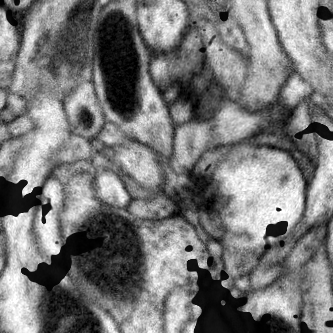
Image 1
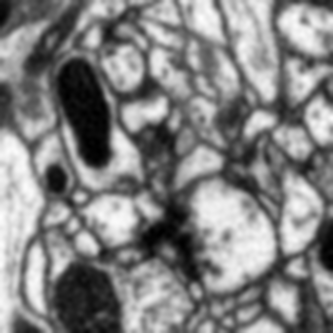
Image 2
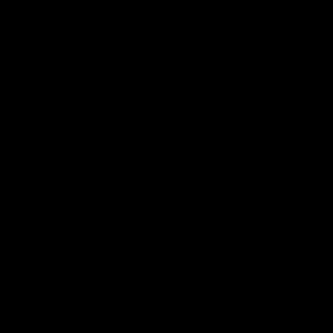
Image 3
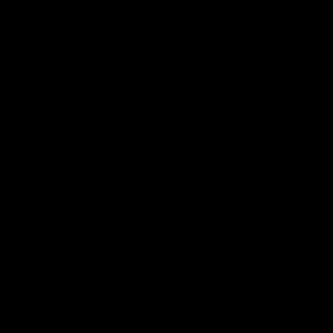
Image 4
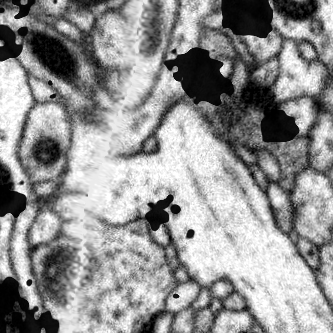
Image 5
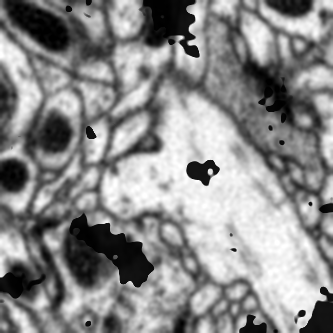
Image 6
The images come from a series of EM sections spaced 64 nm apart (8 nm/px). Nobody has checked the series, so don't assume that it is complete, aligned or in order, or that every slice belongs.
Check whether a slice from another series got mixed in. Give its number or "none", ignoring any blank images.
none

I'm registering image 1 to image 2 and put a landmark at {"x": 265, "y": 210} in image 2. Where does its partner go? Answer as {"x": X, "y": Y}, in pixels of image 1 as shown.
{"x": 300, "y": 171}

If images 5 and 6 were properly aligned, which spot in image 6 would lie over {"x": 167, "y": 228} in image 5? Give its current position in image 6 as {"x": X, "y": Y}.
{"x": 181, "y": 225}

